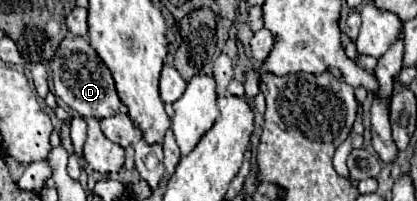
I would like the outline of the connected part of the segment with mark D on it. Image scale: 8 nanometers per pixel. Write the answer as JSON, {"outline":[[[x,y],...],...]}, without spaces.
{"outline":[[[68,34],[58,46],[54,58],[50,60],[50,68],[52,68],[52,80],[54,80],[54,94],[82,118],[102,120],[122,110],[122,102],[116,94],[112,74],[106,68],[106,64],[100,60],[96,50],[88,44],[86,38]]]}

